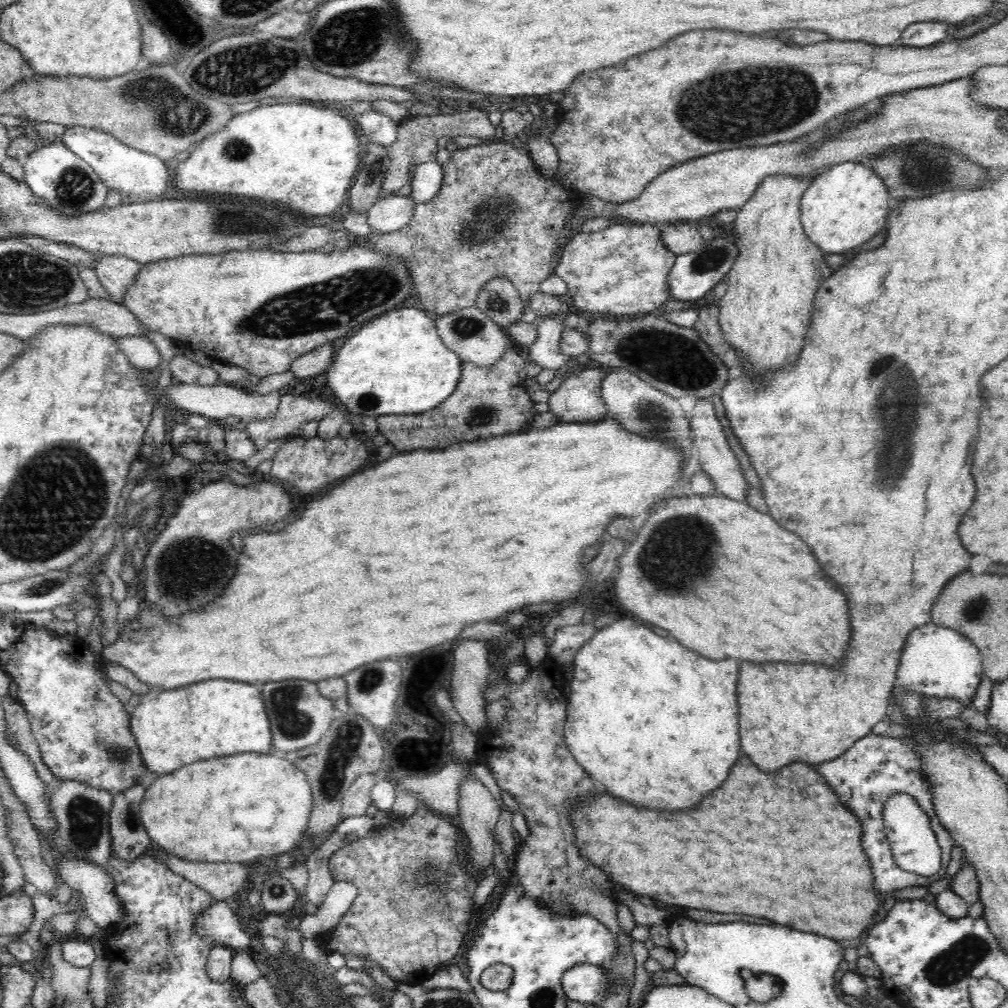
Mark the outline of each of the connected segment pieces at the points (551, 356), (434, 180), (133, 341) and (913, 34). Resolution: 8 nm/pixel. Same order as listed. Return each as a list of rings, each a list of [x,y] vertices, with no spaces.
[[[565,309],[554,314],[554,317],[536,319],[538,338],[529,346],[528,356],[529,360],[537,366],[548,368],[548,370],[558,370],[572,359],[560,351],[560,339],[565,329],[564,321],[567,313],[568,310]]]
[[[436,161],[423,162],[414,170],[408,194],[415,203],[422,204],[432,200],[438,194],[444,178],[442,165]]]
[[[116,337],[117,347],[126,355],[132,365],[147,373],[156,373],[160,364],[160,351],[154,343],[144,337]]]
[[[926,22],[926,24],[914,24],[902,34],[902,44],[908,47],[930,47],[950,39],[955,28],[948,26],[946,22]]]

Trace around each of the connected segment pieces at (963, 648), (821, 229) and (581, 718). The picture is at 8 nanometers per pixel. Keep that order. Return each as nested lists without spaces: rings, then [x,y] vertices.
[[[928,624],[906,638],[895,686],[924,696],[958,699],[971,705],[985,675],[982,662],[978,647],[965,634],[938,624]]]
[[[848,161],[826,167],[802,195],[801,221],[805,233],[824,254],[838,255],[872,240],[886,226],[888,187],[872,167]]]
[[[626,618],[620,622],[611,622],[602,630],[596,632],[594,638],[590,638],[584,646],[576,652],[573,661],[574,680],[571,682],[569,700],[567,700],[567,719],[565,722],[565,740],[572,757],[578,765],[594,780],[594,788],[598,792],[608,792],[628,804],[634,804],[638,808],[650,808],[650,810],[668,810],[668,812],[682,812],[692,810],[700,804],[700,800],[720,788],[724,780],[728,778],[732,766],[736,764],[740,756],[740,734],[738,734],[738,670],[740,664],[734,660],[722,660],[712,662],[708,658],[702,658],[700,654],[694,654],[692,650],[686,650],[674,640],[666,640],[646,626]]]

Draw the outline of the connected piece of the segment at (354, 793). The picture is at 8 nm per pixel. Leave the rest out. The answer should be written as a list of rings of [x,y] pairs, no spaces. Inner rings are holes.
[[[360,774],[344,795],[341,817],[360,817],[366,815],[372,804],[370,790],[381,780],[381,774]]]

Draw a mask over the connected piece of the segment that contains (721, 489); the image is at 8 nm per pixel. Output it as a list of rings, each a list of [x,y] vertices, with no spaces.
[[[698,398],[698,401],[691,412],[691,426],[696,434],[696,446],[700,452],[701,470],[704,471],[716,487],[716,494],[723,495],[734,500],[747,502],[746,492],[748,492],[748,481],[742,473],[740,462],[736,453],[728,444],[728,437],[725,435],[724,421],[714,412],[715,404],[710,398]]]

